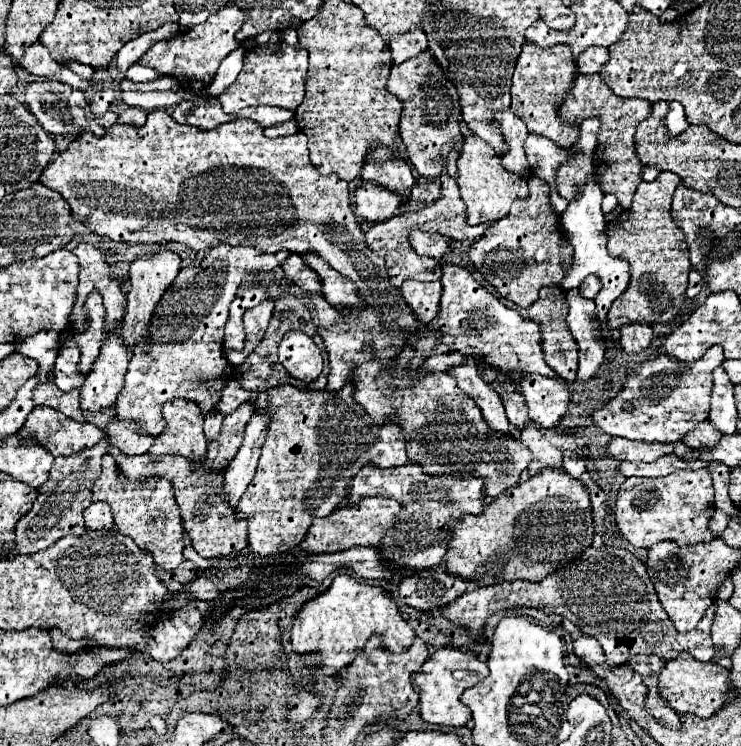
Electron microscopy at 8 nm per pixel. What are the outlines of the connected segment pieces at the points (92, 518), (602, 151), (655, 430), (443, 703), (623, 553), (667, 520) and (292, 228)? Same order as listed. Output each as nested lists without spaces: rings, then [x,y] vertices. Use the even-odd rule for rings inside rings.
[[[93,502],[85,512],[85,526],[89,530],[111,530],[113,528],[113,514],[111,506],[105,502]]]
[[[579,74],[575,78],[573,90],[569,90],[569,96],[557,108],[559,118],[573,126],[581,124],[583,118],[599,118],[601,120],[601,128],[599,128],[599,136],[597,136],[597,150],[593,154],[593,166],[595,166],[593,174],[595,174],[597,182],[601,184],[603,194],[615,194],[619,200],[619,206],[623,210],[631,208],[633,194],[635,194],[637,186],[641,184],[643,166],[635,154],[633,138],[635,138],[637,124],[647,118],[649,110],[651,110],[649,102],[641,102],[639,98],[617,98],[605,86],[605,82],[601,82],[599,74],[591,74],[591,76]]]
[[[713,346],[705,352],[701,360],[695,364],[683,364],[669,356],[651,356],[639,368],[629,368],[623,390],[617,398],[605,404],[601,410],[593,412],[593,422],[611,436],[621,436],[629,440],[645,440],[645,442],[679,442],[695,424],[707,420],[709,416],[709,400],[711,400],[711,374],[723,362],[723,352],[719,346]]]
[[[451,646],[437,650],[423,664],[423,668],[413,676],[415,688],[421,696],[421,702],[419,702],[421,718],[429,724],[439,724],[439,726],[449,726],[449,728],[465,726],[471,720],[471,710],[463,706],[459,698],[467,688],[475,686],[481,678],[487,678],[487,674],[489,674],[487,664],[481,662],[473,652],[463,652]]]
[[[601,546],[601,548],[587,548],[583,550],[573,562],[565,564],[563,568],[555,570],[553,574],[549,574],[545,580],[541,582],[503,582],[503,584],[493,584],[493,586],[481,586],[475,588],[471,592],[465,592],[463,596],[459,596],[455,602],[451,602],[449,606],[441,608],[443,616],[455,624],[459,624],[461,628],[465,628],[469,632],[469,636],[473,640],[481,640],[483,636],[483,626],[489,618],[489,614],[497,612],[497,610],[505,610],[505,608],[515,608],[515,606],[525,606],[525,608],[543,608],[549,614],[559,614],[567,620],[571,620],[575,626],[581,628],[583,634],[593,636],[599,640],[605,656],[607,656],[607,666],[621,666],[625,664],[631,656],[635,654],[655,654],[663,660],[673,660],[677,654],[681,652],[689,652],[695,660],[701,662],[709,662],[713,658],[713,646],[711,646],[711,622],[715,616],[715,610],[707,610],[705,616],[701,618],[701,622],[697,624],[695,630],[691,632],[677,632],[673,622],[669,620],[669,616],[663,612],[659,598],[655,594],[655,588],[647,576],[647,568],[645,564],[635,558],[629,550],[617,548],[617,546]]]
[[[677,470],[665,478],[627,478],[617,494],[617,526],[621,534],[635,546],[635,548],[651,548],[655,542],[671,540],[677,546],[697,544],[697,542],[711,542],[713,534],[709,534],[709,518],[713,516],[713,484],[707,470]]]
[[[153,110],[147,116],[145,126],[135,128],[135,126],[121,126],[121,124],[113,124],[105,136],[97,138],[91,130],[83,130],[77,142],[77,148],[67,148],[65,152],[61,152],[55,160],[51,160],[51,164],[43,170],[39,182],[55,192],[59,192],[73,210],[73,218],[83,222],[87,228],[95,230],[99,236],[111,238],[115,242],[127,242],[127,244],[167,244],[167,242],[181,242],[191,246],[193,250],[207,250],[207,248],[215,248],[219,244],[243,244],[243,246],[253,246],[259,248],[261,252],[279,252],[279,250],[287,250],[287,252],[297,252],[297,254],[307,254],[309,250],[321,254],[321,258],[325,258],[325,262],[341,272],[343,276],[351,278],[355,282],[355,286],[359,288],[359,292],[365,296],[365,302],[369,302],[373,308],[377,308],[383,316],[383,320],[395,320],[401,330],[405,330],[411,336],[419,336],[425,338],[429,334],[435,334],[435,330],[431,326],[421,326],[421,322],[415,320],[413,312],[409,310],[409,306],[405,304],[401,292],[397,288],[393,288],[389,284],[389,274],[385,268],[385,260],[379,258],[373,250],[369,250],[363,242],[363,230],[357,224],[353,210],[349,208],[349,188],[347,182],[343,182],[341,178],[337,178],[335,174],[323,176],[309,160],[309,150],[307,150],[307,138],[303,132],[297,132],[293,136],[285,136],[285,138],[265,138],[261,124],[253,122],[253,120],[235,120],[229,124],[221,124],[215,130],[197,130],[193,126],[181,126],[177,122],[173,122],[173,118],[165,112],[165,110]]]

